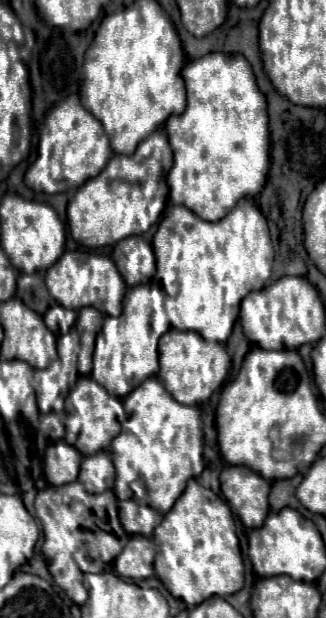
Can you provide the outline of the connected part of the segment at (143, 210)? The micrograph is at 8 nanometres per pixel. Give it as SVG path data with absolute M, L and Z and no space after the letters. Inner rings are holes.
M164 130L152 132L152 136L148 136L148 140L144 140L144 142L140 142L136 152L130 154L130 156L114 154L112 160L108 162L108 166L104 168L104 172L100 172L100 176L96 176L96 178L84 182L76 190L74 198L70 200L70 204L68 204L68 226L70 226L72 238L86 248L100 248L100 246L114 244L114 242L128 238L128 236L144 234L158 220L158 216L164 210L164 202L168 198L166 174L168 174L170 166L172 166L172 148L168 144Z

